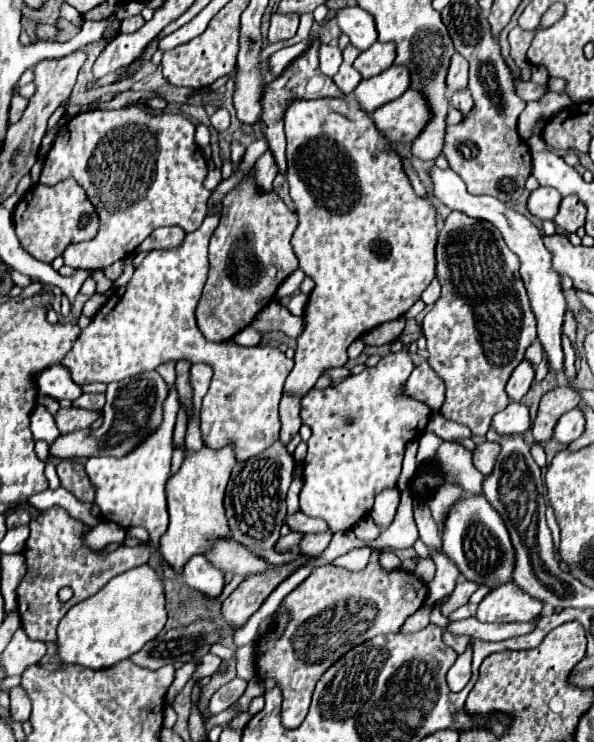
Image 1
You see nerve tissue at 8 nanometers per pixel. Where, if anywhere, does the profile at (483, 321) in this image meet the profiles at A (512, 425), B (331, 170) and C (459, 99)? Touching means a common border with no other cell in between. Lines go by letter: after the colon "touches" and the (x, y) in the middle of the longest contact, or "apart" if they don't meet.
A: touches (497, 412)
B: touches (434, 251)
C: apart

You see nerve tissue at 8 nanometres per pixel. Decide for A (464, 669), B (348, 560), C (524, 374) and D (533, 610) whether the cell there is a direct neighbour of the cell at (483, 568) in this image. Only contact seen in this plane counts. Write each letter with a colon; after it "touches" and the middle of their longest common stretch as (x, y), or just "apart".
A: apart
B: apart
C: apart
D: touches (501, 585)

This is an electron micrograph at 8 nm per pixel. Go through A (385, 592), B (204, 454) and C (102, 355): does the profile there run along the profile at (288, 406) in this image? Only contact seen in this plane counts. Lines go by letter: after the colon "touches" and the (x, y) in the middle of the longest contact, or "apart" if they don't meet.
A: apart
B: apart
C: touches (279, 417)

